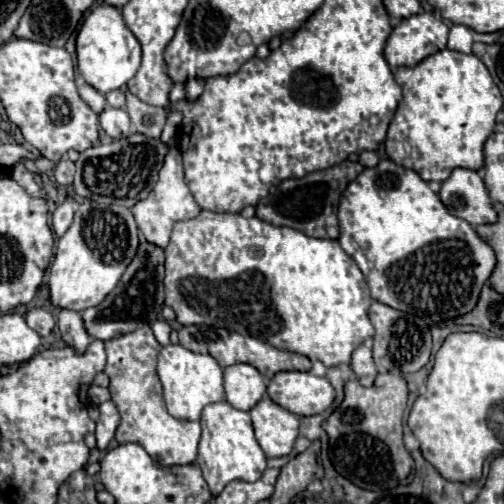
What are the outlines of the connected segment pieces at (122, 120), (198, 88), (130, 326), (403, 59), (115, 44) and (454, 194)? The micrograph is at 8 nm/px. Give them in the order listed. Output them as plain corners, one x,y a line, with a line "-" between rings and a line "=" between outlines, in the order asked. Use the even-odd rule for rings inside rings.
106,106
100,114
100,126
110,138
124,138
130,134
130,118
124,110
=
190,78
186,82
186,98
188,100
198,98
202,94
202,90
204,90
204,80
202,78
=
142,240
138,254
126,268
122,280
118,286
108,294
108,298
94,308
84,310
80,316
84,320
84,328
88,336
96,340
112,340
116,336
134,332
136,328
142,328
144,324
152,324
158,320
158,314
164,306
164,250
=
420,12
404,18
388,36
384,46
384,58
390,60
390,68
416,66
430,54
446,48
448,24
432,12
=
102,4
86,16
76,38
76,54
78,54
78,70
82,78
90,86
94,86
100,94
106,94
110,90
122,88
124,84
128,84
128,80
134,78
134,74
140,68
142,50
136,36
124,24
120,10
=
454,168
452,176
442,182
438,196
450,214
466,220
472,226
492,224
498,220
484,180
474,170

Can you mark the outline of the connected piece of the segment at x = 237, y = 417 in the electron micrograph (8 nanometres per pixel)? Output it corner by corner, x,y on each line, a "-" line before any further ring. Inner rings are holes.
226,400
208,404
202,410
202,438
198,444
198,466
202,470
204,480
208,482
208,490
218,496
224,486
232,480
256,482
266,470
266,456
254,438
254,428
248,412
232,408

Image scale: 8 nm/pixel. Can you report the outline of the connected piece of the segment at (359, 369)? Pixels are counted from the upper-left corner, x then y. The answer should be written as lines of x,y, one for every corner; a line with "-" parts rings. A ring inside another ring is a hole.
362,344
352,352
350,366
352,366
354,374
358,376
360,384
364,384
364,386
374,384
374,378
376,378
378,372
376,372
376,364
374,364
374,358
372,358
372,348
368,344

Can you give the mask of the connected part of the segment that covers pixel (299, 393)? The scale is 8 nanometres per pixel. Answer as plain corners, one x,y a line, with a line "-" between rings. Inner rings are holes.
278,372
268,384
268,396
296,416
314,416
334,402
334,388
310,372

